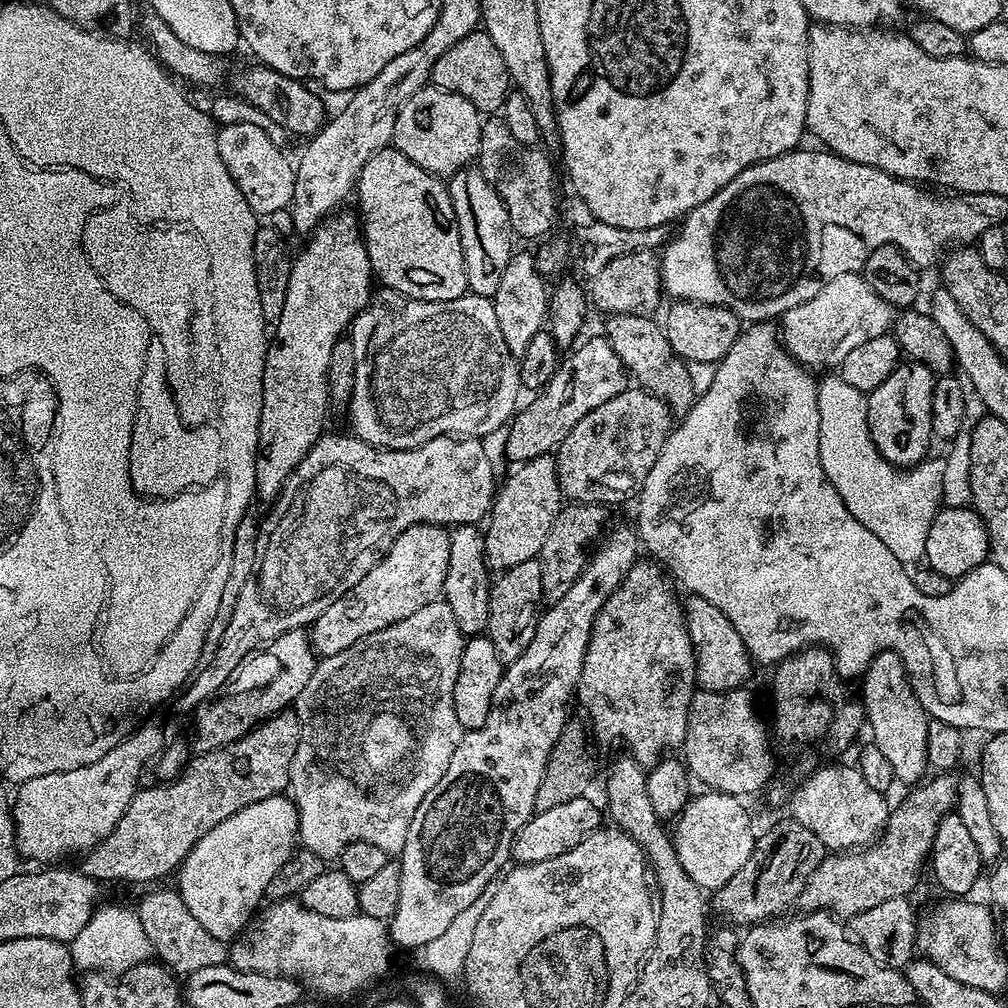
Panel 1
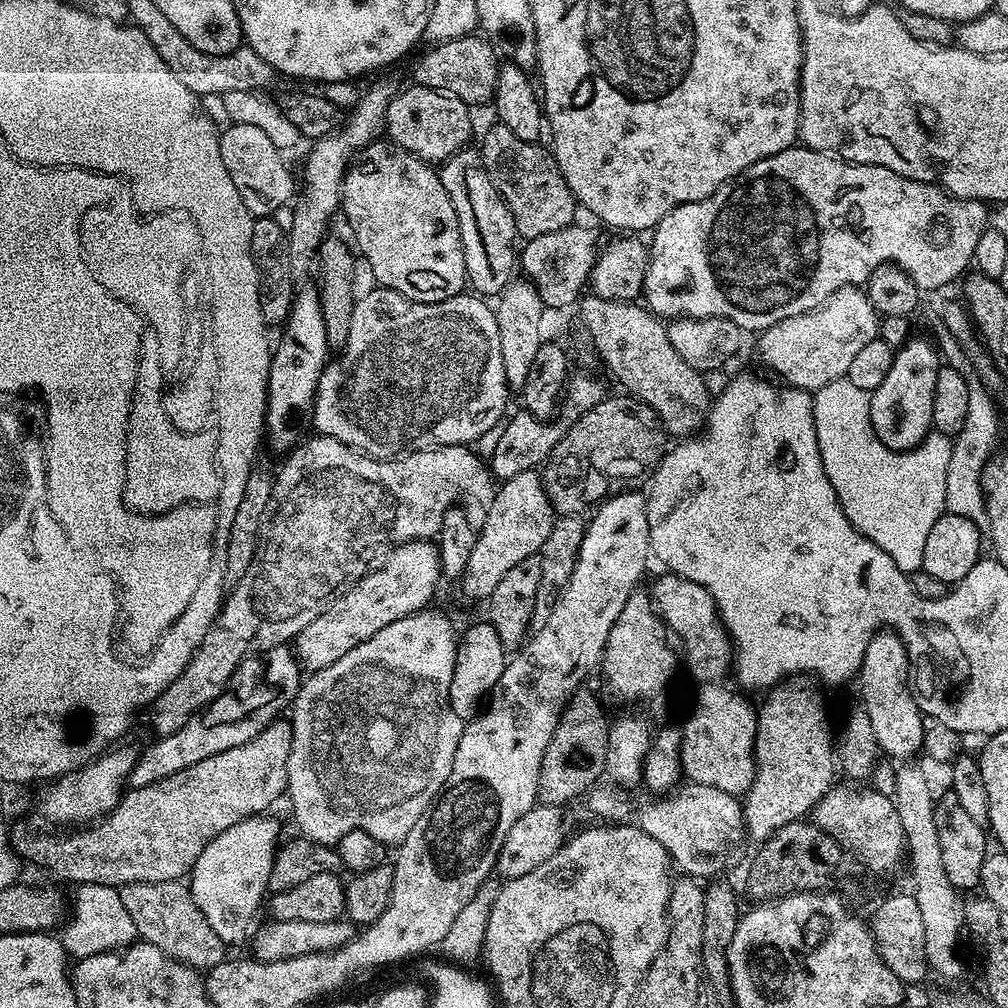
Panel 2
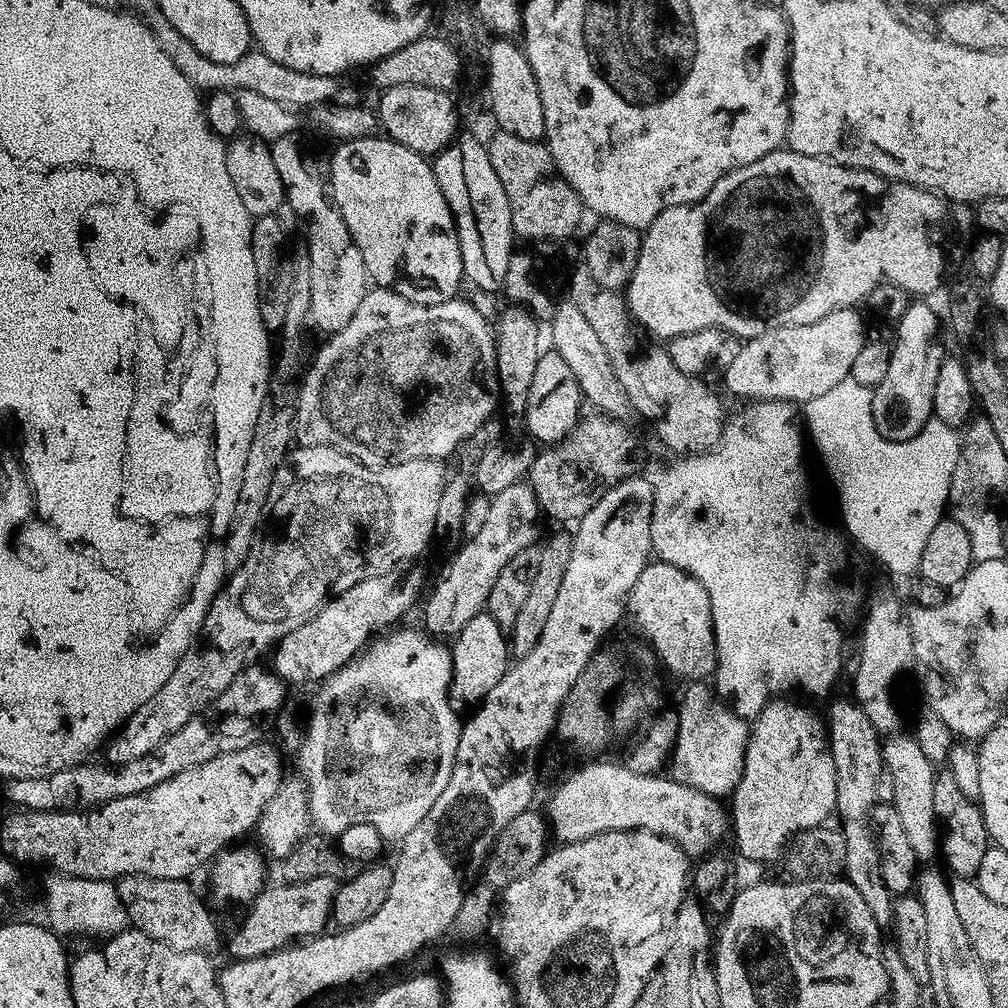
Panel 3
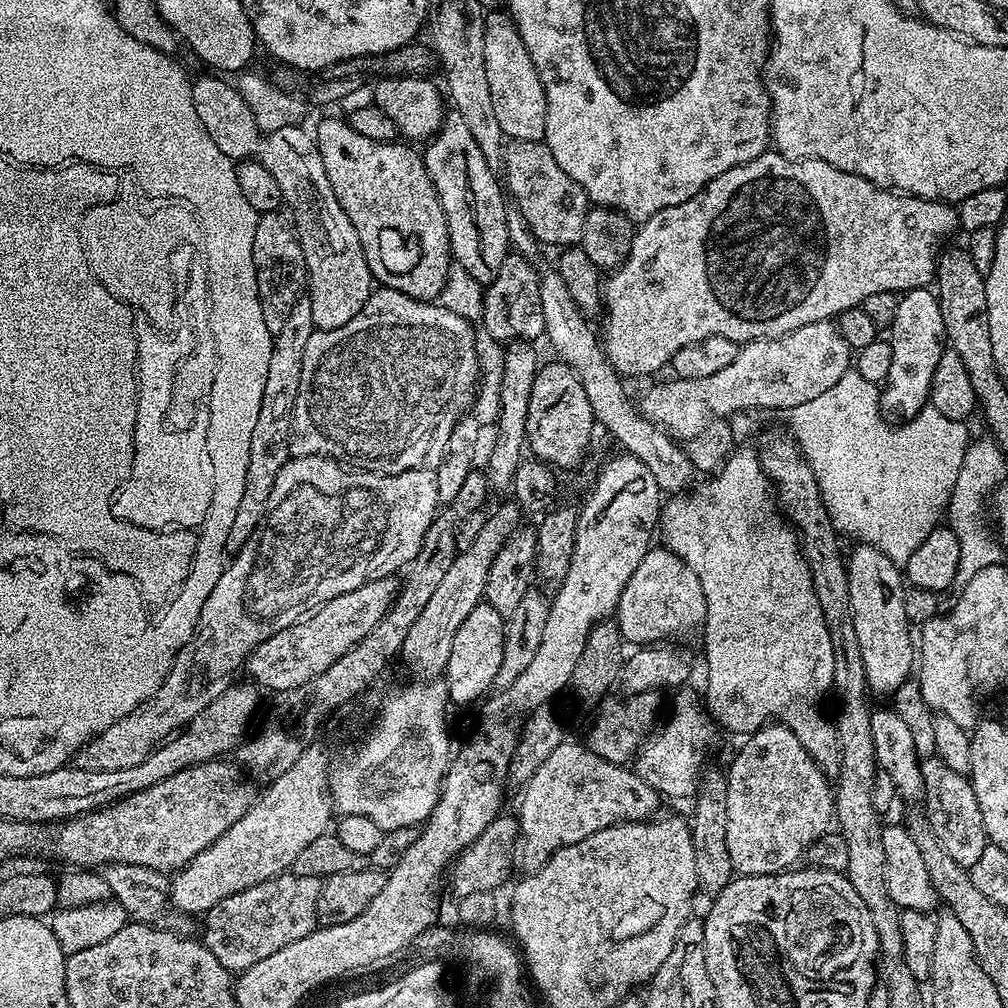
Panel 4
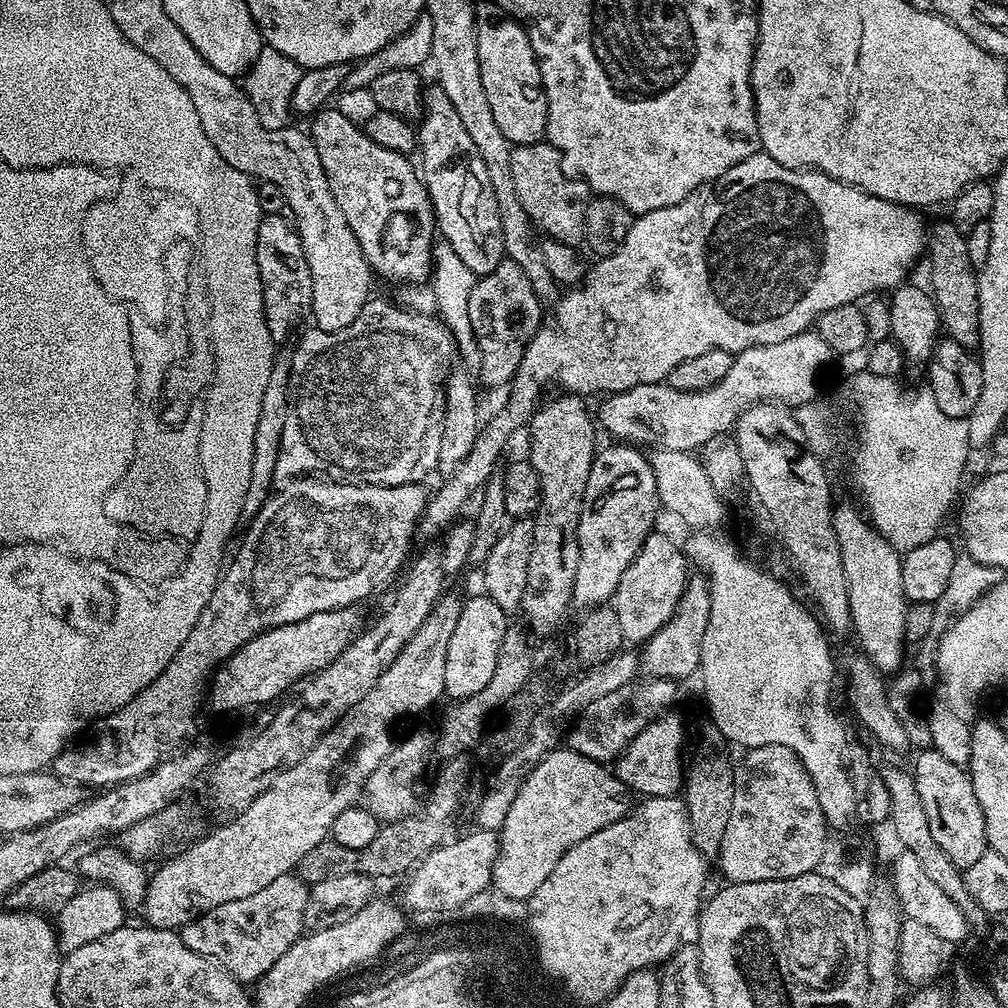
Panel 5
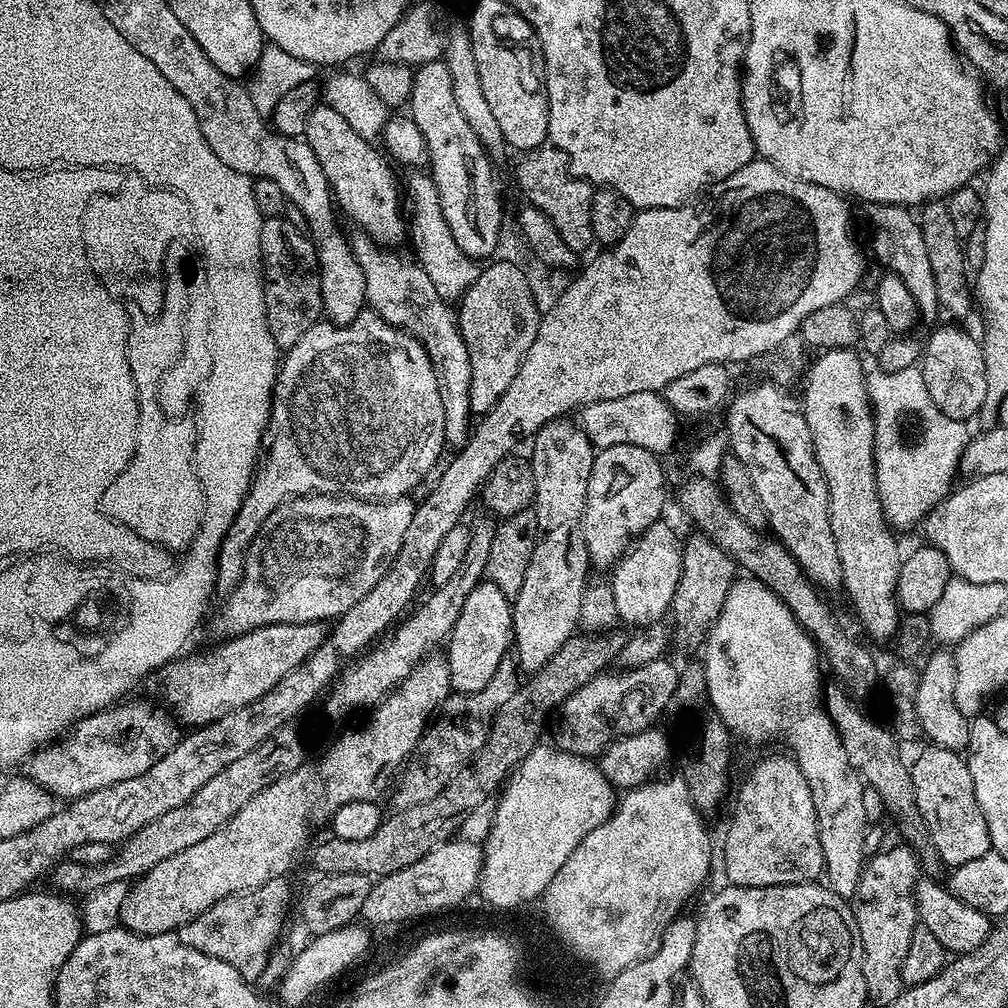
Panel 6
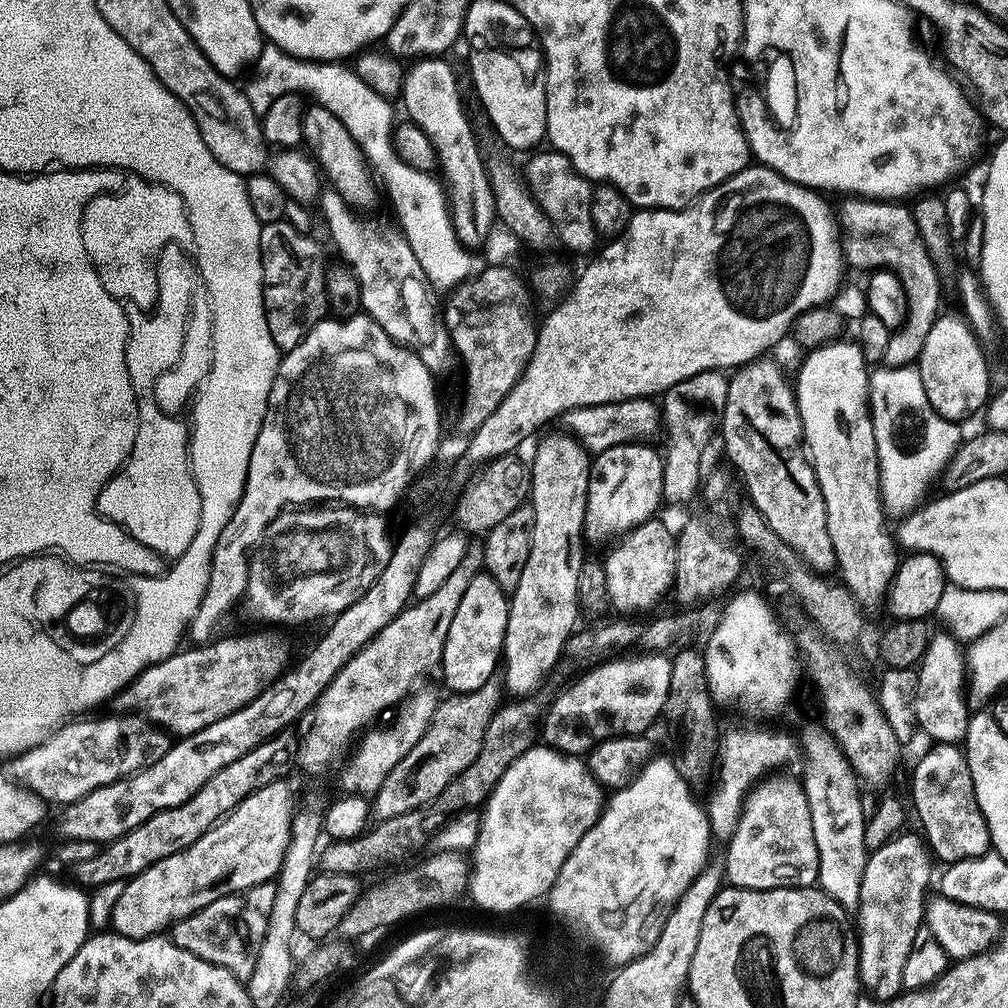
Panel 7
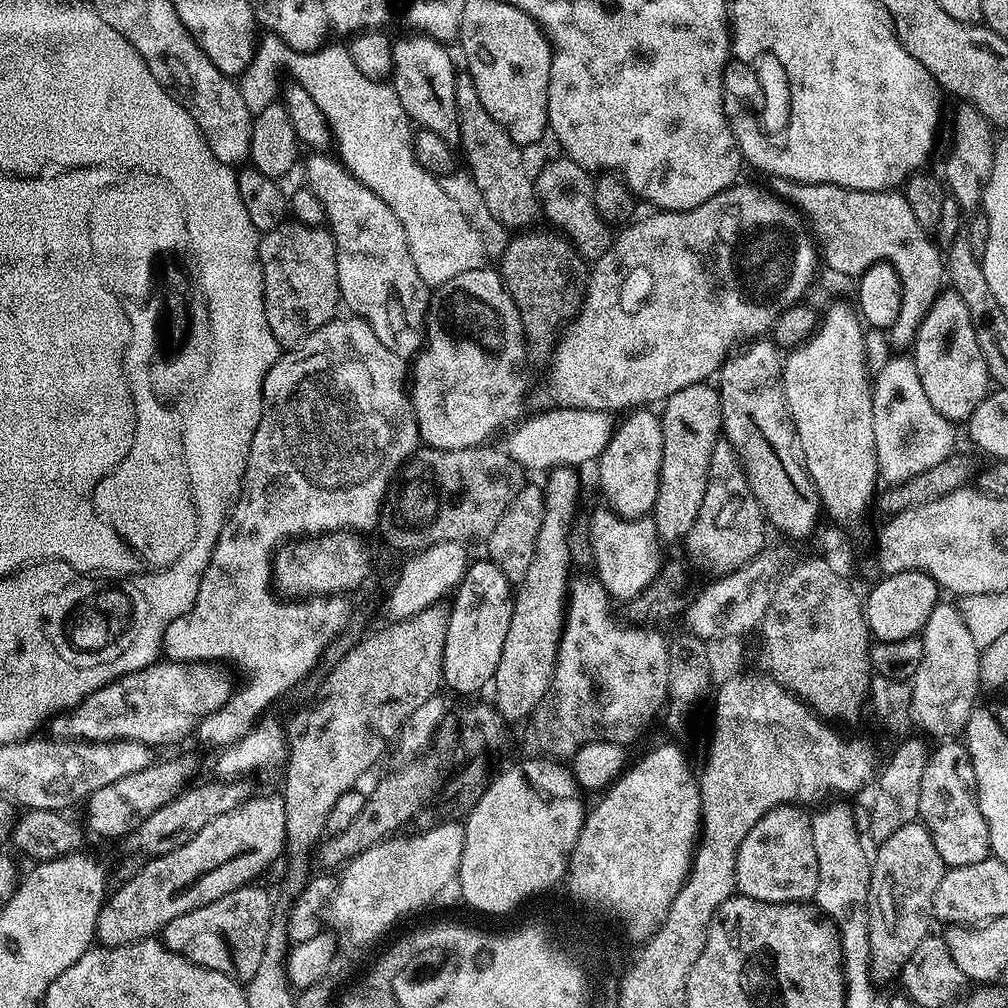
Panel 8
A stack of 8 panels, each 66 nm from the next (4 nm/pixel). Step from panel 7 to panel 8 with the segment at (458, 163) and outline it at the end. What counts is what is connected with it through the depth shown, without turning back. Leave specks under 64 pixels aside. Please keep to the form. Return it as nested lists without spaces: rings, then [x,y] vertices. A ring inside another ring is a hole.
[[[407,34],[392,46],[392,75],[390,83],[408,119],[413,125],[434,130],[450,145],[459,145],[458,110],[455,108],[455,82],[458,68],[452,65],[452,56],[439,40],[419,34]]]

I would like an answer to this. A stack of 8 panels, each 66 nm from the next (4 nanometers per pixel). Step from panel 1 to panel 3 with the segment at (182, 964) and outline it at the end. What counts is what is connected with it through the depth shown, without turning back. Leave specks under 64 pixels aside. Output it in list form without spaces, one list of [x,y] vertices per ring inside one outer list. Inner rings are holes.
[[[130,875],[117,881],[116,890],[131,927],[150,934],[150,938],[158,938],[158,942],[174,946],[174,950],[211,953],[212,947],[220,940],[220,932],[216,929],[215,918],[190,885],[191,883],[185,880]]]

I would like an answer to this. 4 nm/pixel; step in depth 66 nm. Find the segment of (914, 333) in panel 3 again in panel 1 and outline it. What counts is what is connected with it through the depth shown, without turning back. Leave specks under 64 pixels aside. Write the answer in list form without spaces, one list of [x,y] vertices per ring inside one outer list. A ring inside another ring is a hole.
[[[901,362],[868,398],[868,425],[878,454],[898,470],[912,470],[929,455],[932,435],[932,395],[936,385],[934,373],[924,364]]]

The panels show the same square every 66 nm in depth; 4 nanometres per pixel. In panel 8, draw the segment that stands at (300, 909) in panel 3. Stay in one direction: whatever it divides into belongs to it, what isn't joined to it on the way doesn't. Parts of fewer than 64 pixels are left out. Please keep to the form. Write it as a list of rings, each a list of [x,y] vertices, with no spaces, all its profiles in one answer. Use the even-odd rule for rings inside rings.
[[[245,886],[210,902],[170,918],[162,929],[162,943],[174,954],[215,972],[231,976],[237,982],[247,982],[262,962],[267,930],[274,921],[272,900],[257,886]]]

